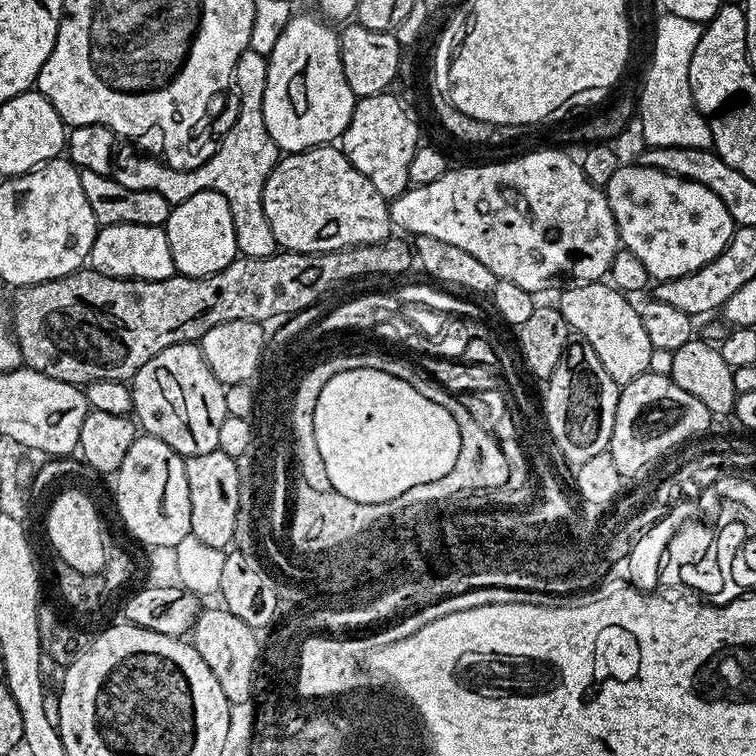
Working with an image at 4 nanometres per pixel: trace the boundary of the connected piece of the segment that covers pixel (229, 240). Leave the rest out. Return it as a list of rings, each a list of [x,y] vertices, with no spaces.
[[[207,190],[193,191],[186,202],[171,205],[168,213],[168,221],[163,224],[164,233],[170,242],[170,254],[174,258],[174,266],[177,273],[182,276],[193,276],[202,278],[203,276],[213,276],[218,274],[218,270],[226,270],[230,262],[236,259],[236,231],[234,230],[234,218],[230,214],[230,206],[226,198],[217,192]]]

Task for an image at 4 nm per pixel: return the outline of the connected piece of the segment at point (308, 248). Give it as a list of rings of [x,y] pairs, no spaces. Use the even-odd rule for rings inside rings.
[[[336,146],[307,148],[304,152],[281,155],[280,161],[270,170],[262,194],[262,206],[266,210],[266,222],[274,230],[277,245],[286,252],[342,252],[345,248],[363,244],[380,244],[393,235],[394,225],[388,209],[389,201]]]

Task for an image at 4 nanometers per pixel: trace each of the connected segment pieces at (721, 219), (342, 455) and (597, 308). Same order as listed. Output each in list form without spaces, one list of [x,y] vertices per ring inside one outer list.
[[[636,162],[629,168],[627,165],[617,170],[614,178],[610,178],[606,195],[610,210],[614,214],[621,245],[634,253],[642,266],[646,266],[649,277],[656,282],[682,278],[684,274],[706,266],[706,262],[722,254],[734,231],[726,206],[722,206],[722,201],[715,194],[710,194],[706,186],[659,172],[656,168],[645,168]]]
[[[365,368],[334,374],[326,382],[326,386],[322,387],[322,392],[318,395],[317,405],[314,408],[314,438],[317,439],[318,453],[322,454],[322,466],[326,466],[326,474],[330,478],[330,487],[338,490],[338,494],[346,494],[346,498],[354,498],[354,502],[363,504],[390,502],[394,498],[406,494],[406,490],[414,490],[414,486],[422,486],[426,482],[438,482],[438,478],[442,478],[446,474],[450,474],[450,470],[454,470],[454,462],[458,462],[458,450],[460,449],[458,422],[454,422],[452,415],[446,410],[442,410],[442,406],[438,406],[438,402],[430,402],[430,398],[418,394],[418,390],[414,390],[414,386],[402,382],[402,378],[394,378],[394,374],[382,374],[382,370],[366,370]]]
[[[580,282],[572,287],[576,288],[568,288],[561,294],[558,307],[569,329],[579,339],[594,346],[598,362],[606,366],[606,374],[610,374],[617,385],[623,386],[648,371],[653,347],[650,338],[646,338],[637,305],[632,305],[625,293],[608,282]]]

